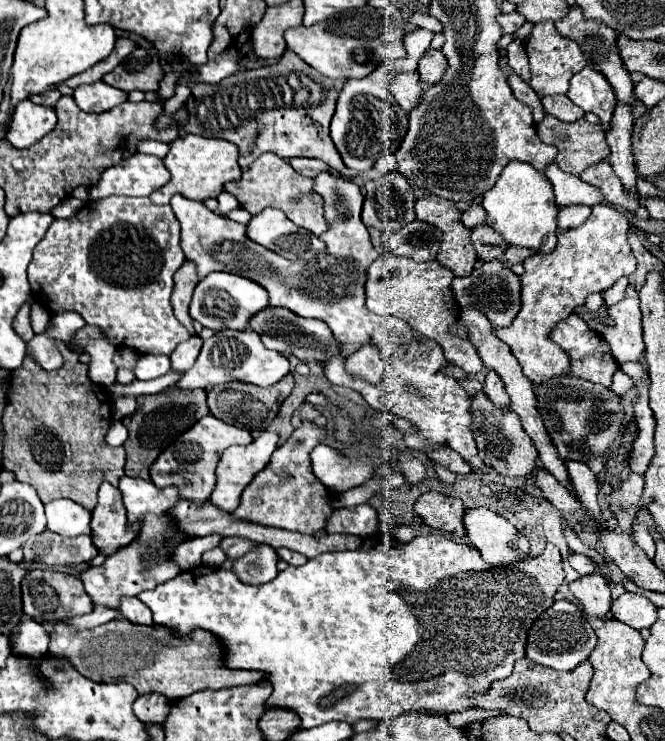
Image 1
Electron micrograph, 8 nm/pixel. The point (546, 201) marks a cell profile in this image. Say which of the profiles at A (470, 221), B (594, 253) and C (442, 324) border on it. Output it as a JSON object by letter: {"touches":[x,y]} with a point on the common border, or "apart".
{"A":{"touches":[485,212]},"B":{"touches":[555,245]},"C":"apart"}

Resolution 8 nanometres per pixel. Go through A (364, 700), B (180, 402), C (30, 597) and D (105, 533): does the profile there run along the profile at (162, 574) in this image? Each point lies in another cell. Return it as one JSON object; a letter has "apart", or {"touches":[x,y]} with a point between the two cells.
{"A":{"touches":[159,585]},"B":{"touches":[138,477]},"C":{"touches":[85,591]},"D":{"touches":[128,521]}}

